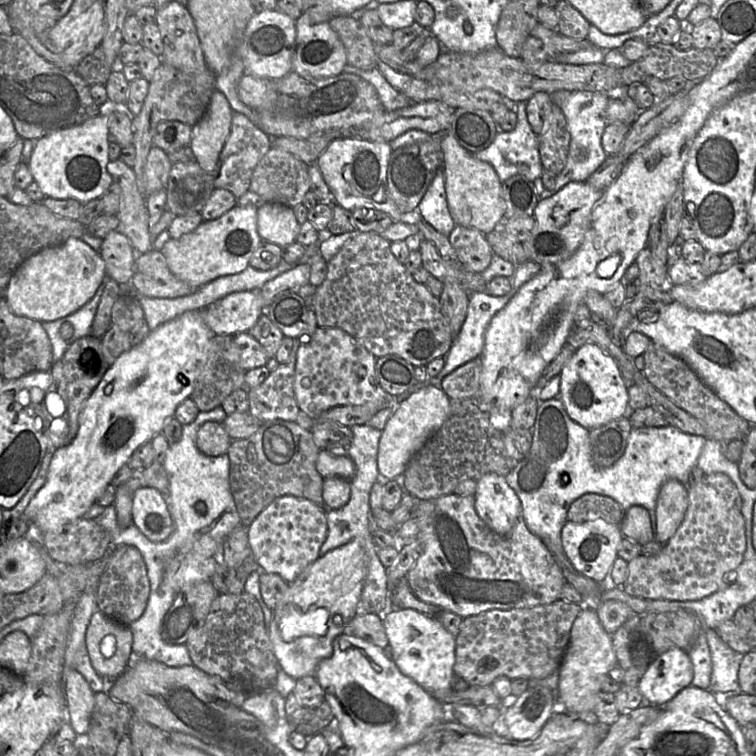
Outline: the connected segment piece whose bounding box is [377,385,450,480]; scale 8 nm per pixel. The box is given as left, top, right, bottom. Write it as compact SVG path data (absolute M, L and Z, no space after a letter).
M426 385L411 393L396 408L381 431L377 455L380 478L393 480L403 474L413 456L446 420L450 398L439 385Z

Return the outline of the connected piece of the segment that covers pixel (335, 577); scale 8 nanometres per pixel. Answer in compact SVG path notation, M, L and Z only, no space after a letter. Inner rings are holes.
M352 540L321 555L289 584L269 624L269 638L281 670L294 679L314 676L319 663L332 654L334 639L358 614L366 569L365 552Z

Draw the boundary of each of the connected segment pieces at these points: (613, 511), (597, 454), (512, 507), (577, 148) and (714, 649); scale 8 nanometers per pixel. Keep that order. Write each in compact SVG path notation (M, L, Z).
M588 493L571 503L567 510L567 521L582 523L599 519L620 526L625 511L608 496Z
M621 417L589 430L590 452L594 465L608 468L624 454L633 426L630 418Z
M484 474L473 497L478 516L497 534L509 533L521 519L521 501L503 476Z
M558 90L551 95L554 104L559 106L565 115L570 132L570 145L566 164L557 175L554 188L546 195L559 191L569 182L587 181L608 156L601 142L603 131L607 125L606 107L610 100L607 93Z
M706 629L712 660L710 690L715 695L730 695L740 691L738 671L743 655L732 650L715 629Z

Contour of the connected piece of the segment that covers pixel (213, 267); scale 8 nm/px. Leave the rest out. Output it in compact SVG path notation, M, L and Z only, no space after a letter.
M236 205L219 218L202 221L201 224L177 239L170 238L161 248L168 268L178 279L200 288L218 277L237 274L249 266L249 259L262 240L257 228L257 209L254 206Z

